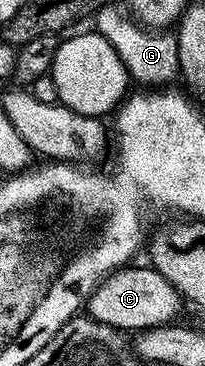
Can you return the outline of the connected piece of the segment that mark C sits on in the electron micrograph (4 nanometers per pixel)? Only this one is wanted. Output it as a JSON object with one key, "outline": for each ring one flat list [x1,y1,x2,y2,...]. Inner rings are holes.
{"outline":[[133,266,118,267,112,275,101,280,97,288,87,296,87,314,89,318,116,327,117,330,126,333,136,333,145,331,148,327,163,327,172,324,176,320,173,318,181,311,183,296,173,288,171,281,167,281,167,277,163,277,163,273,159,273,153,266]]}

